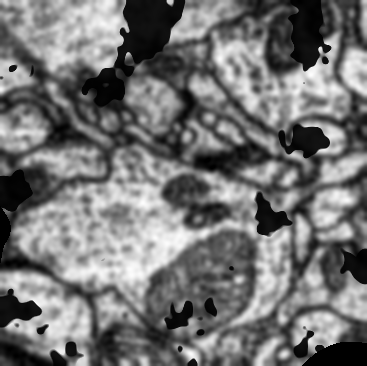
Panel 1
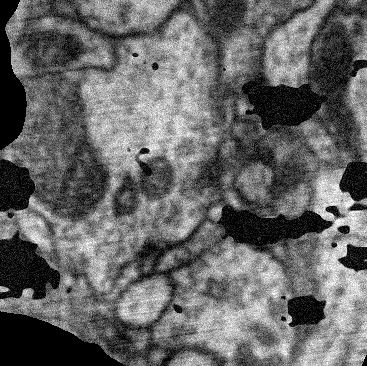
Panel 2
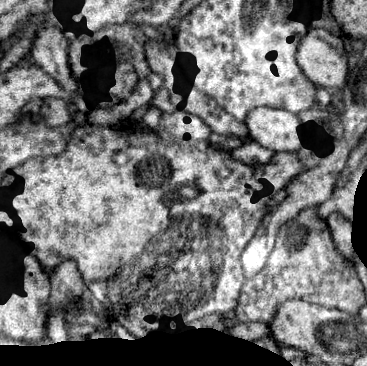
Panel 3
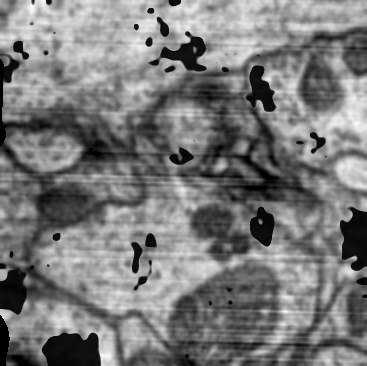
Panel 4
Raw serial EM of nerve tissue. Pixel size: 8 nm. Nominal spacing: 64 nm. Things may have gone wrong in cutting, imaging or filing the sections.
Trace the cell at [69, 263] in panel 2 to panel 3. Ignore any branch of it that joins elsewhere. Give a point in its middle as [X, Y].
[156, 219]

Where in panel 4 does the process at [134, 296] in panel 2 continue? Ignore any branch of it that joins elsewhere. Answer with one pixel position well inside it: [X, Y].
[362, 174]

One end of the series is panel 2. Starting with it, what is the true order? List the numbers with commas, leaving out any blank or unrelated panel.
2, 3, 1, 4

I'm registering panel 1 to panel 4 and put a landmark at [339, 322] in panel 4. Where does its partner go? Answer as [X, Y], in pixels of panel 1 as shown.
[314, 287]

